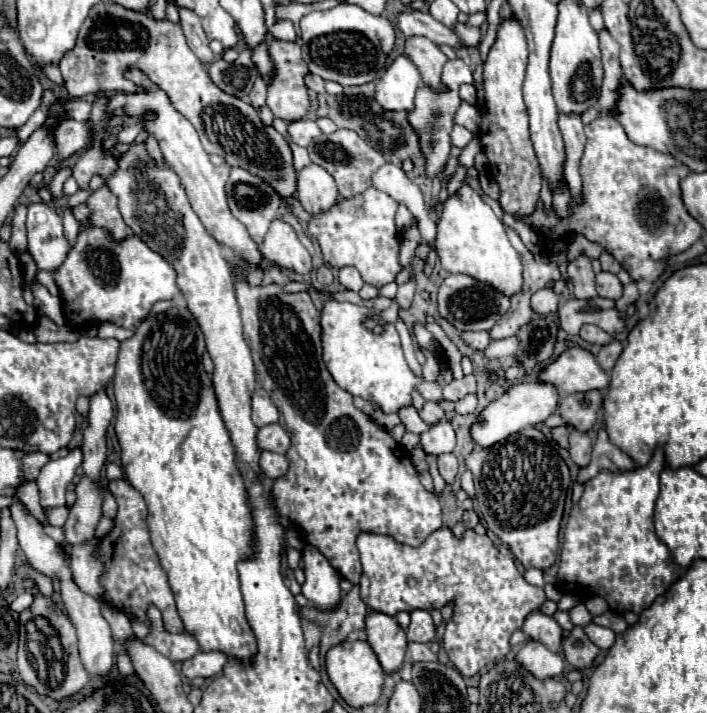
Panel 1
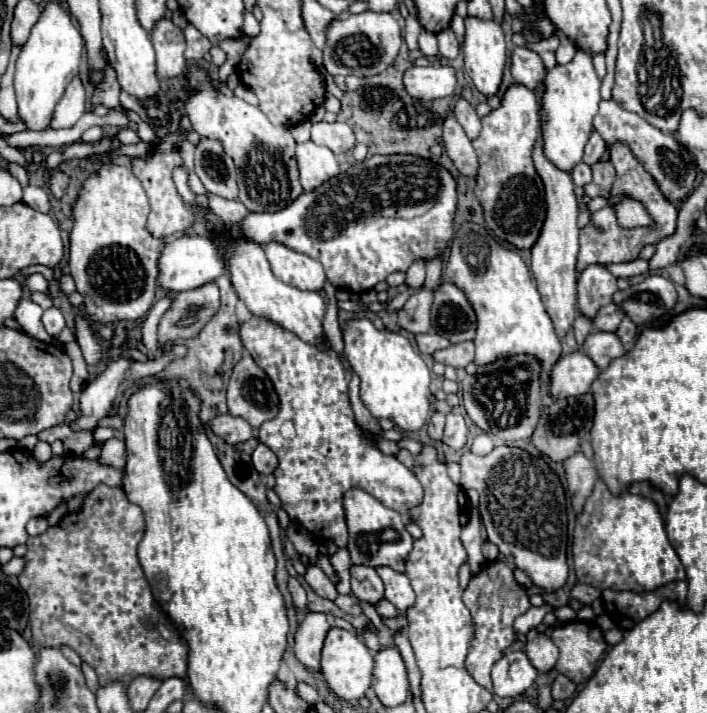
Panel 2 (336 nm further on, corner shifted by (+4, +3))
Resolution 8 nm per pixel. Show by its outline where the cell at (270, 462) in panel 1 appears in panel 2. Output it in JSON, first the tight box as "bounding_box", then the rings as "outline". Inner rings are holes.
{"bounding_box":[251,443,277,475],"outline":[[[263,443],[257,445],[257,449],[253,451],[251,457],[253,457],[255,469],[257,469],[261,475],[271,475],[271,473],[275,471],[275,467],[277,467],[277,457],[275,457],[275,453],[273,453],[267,445],[263,445]]]}

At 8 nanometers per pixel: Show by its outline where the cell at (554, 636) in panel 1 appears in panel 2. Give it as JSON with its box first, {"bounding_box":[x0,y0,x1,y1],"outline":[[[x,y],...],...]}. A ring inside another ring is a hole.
{"bounding_box":[527,629,559,673],"outline":[[[531,629],[527,633],[527,657],[539,673],[549,673],[555,667],[559,649],[555,647],[555,643],[549,637]]]}

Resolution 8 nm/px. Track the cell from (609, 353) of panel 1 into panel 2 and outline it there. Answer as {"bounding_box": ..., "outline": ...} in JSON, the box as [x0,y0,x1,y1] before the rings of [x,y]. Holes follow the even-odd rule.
{"bounding_box":[617,317,637,345],"outline":[[[625,317],[625,319],[621,321],[619,329],[617,329],[617,335],[621,337],[621,341],[623,341],[625,345],[629,345],[629,343],[637,337],[637,325],[635,325],[629,317]]]}

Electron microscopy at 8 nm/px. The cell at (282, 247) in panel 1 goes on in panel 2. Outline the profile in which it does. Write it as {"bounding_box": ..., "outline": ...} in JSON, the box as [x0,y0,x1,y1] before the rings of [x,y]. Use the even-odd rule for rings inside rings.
{"bounding_box":[263,243,325,291],"outline":[[[269,243],[263,247],[273,275],[287,283],[293,285],[301,291],[321,291],[325,283],[325,271],[319,261],[297,253],[281,243]]]}

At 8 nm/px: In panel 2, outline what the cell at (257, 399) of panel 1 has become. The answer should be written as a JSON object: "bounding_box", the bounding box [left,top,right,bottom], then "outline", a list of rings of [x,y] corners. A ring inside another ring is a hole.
{"bounding_box":[227,351,279,431],"outline":[[[243,351],[241,361],[233,369],[233,375],[231,375],[231,381],[229,381],[229,387],[227,387],[227,407],[229,407],[231,415],[245,419],[255,431],[265,421],[271,421],[271,419],[277,417],[279,399],[277,399],[277,393],[273,389],[273,383],[267,377],[267,373],[253,361],[253,357],[247,351]]]}

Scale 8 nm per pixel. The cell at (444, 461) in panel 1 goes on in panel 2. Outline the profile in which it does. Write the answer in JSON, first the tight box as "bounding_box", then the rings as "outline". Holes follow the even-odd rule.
{"bounding_box":[429,409,445,441],"outline":[[[433,409],[433,415],[431,415],[431,421],[429,421],[429,437],[439,441],[441,439],[441,433],[443,433],[443,427],[445,427],[445,415],[437,409]]]}

